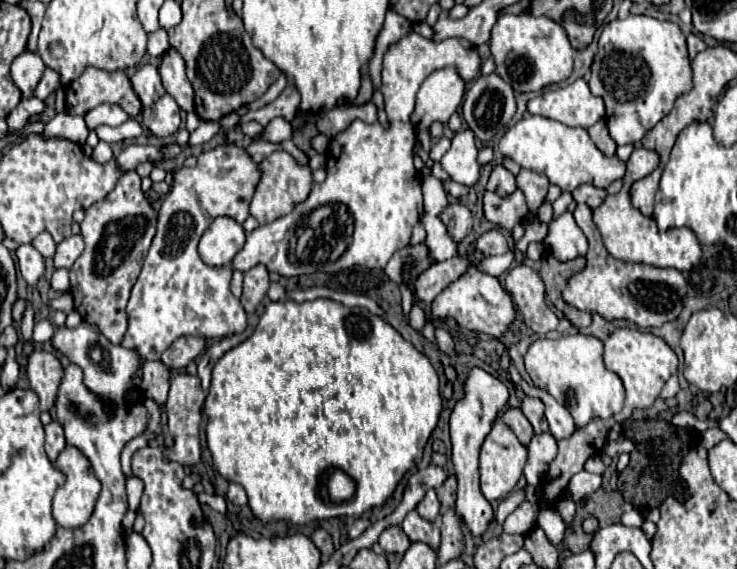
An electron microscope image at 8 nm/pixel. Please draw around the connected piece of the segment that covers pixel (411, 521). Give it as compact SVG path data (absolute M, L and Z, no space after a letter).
M416 511L408 513L408 517L402 523L402 529L412 543L426 543L434 551L438 551L438 547L440 547L440 529L434 523L424 521Z

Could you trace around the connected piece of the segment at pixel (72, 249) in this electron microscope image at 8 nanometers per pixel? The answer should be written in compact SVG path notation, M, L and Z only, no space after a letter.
M72 235L72 237L64 239L58 245L56 255L54 255L56 269L60 269L60 267L70 269L74 265L74 261L82 255L82 251L84 251L84 239L82 239L82 235Z

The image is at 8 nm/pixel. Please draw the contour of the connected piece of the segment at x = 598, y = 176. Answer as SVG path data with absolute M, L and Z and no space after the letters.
M524 115L514 127L506 131L500 139L500 153L516 161L522 169L532 169L544 173L550 183L558 185L562 191L574 191L582 183L590 183L594 187L608 187L612 181L624 177L626 165L614 155L606 157L590 139L586 129L576 129L562 125L554 119Z

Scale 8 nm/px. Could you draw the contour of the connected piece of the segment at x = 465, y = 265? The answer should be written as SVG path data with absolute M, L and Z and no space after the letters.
M452 257L438 265L432 265L424 271L416 281L416 299L422 303L432 303L434 297L452 281L458 281L472 267L472 259L468 257Z

